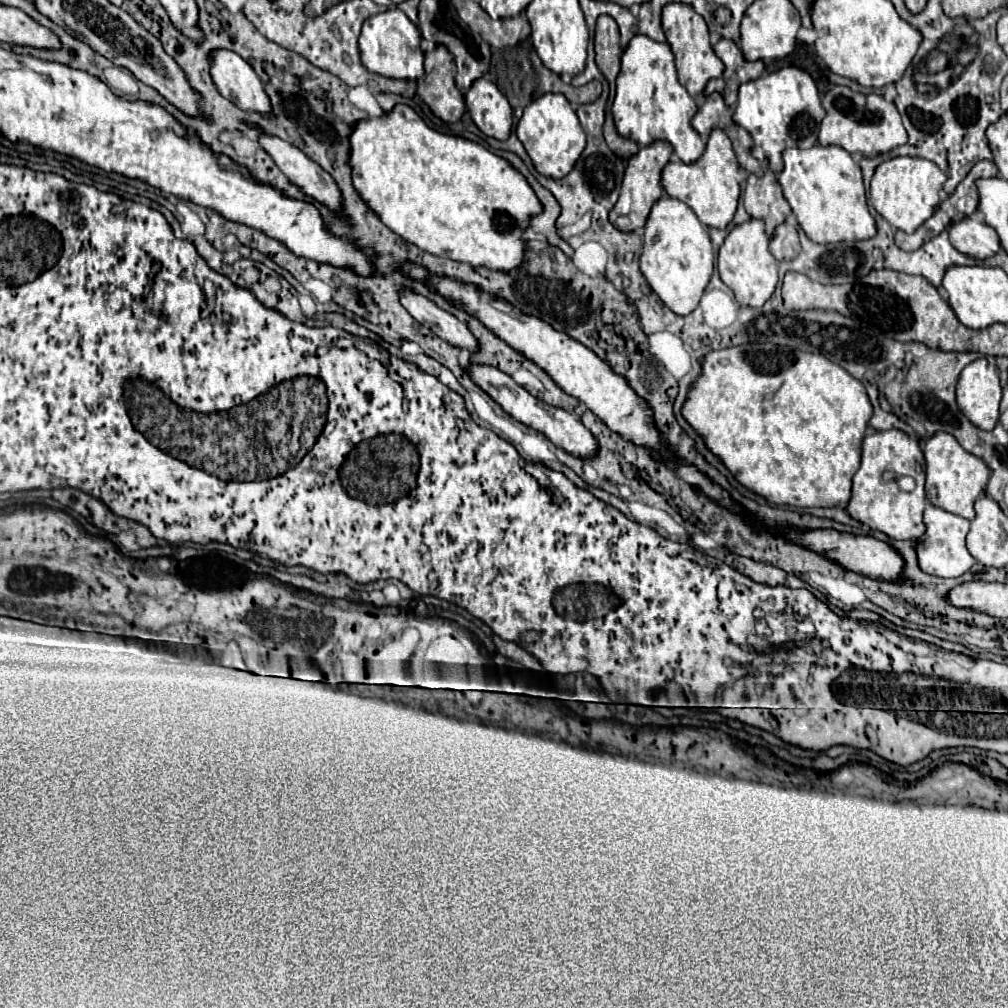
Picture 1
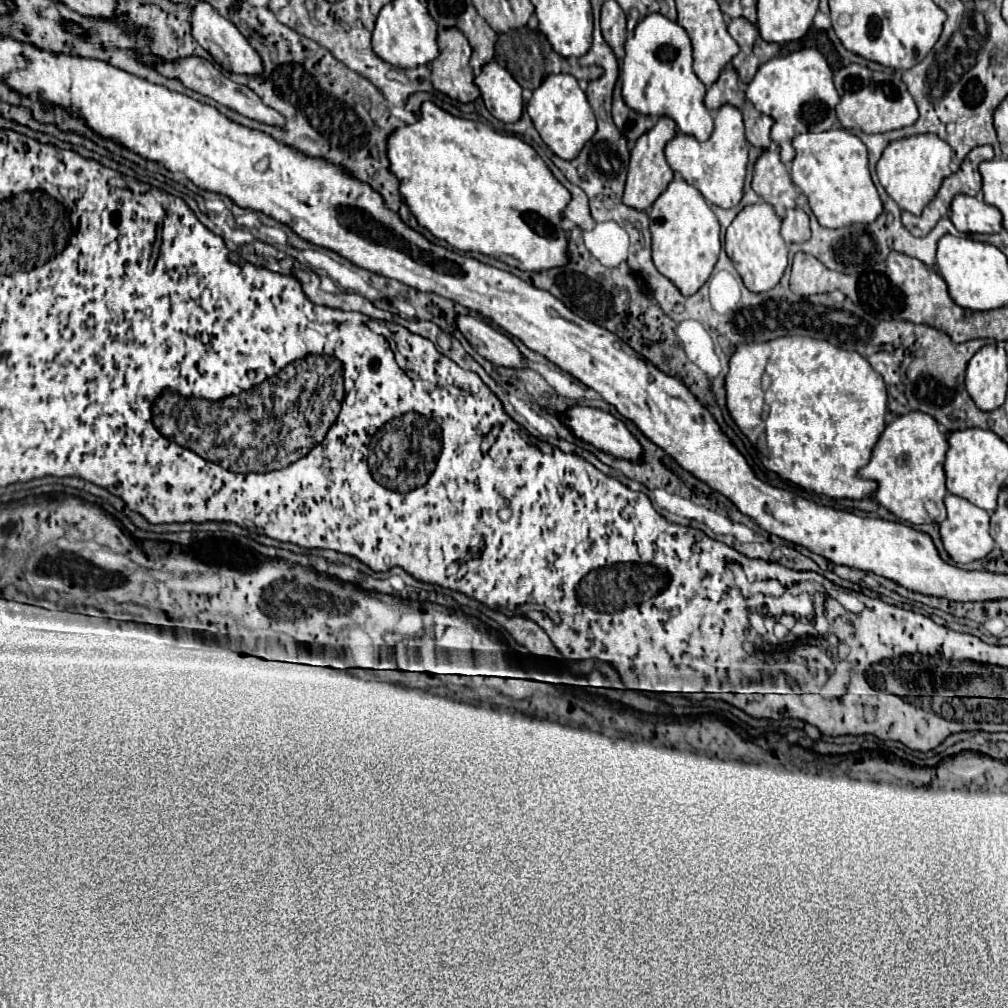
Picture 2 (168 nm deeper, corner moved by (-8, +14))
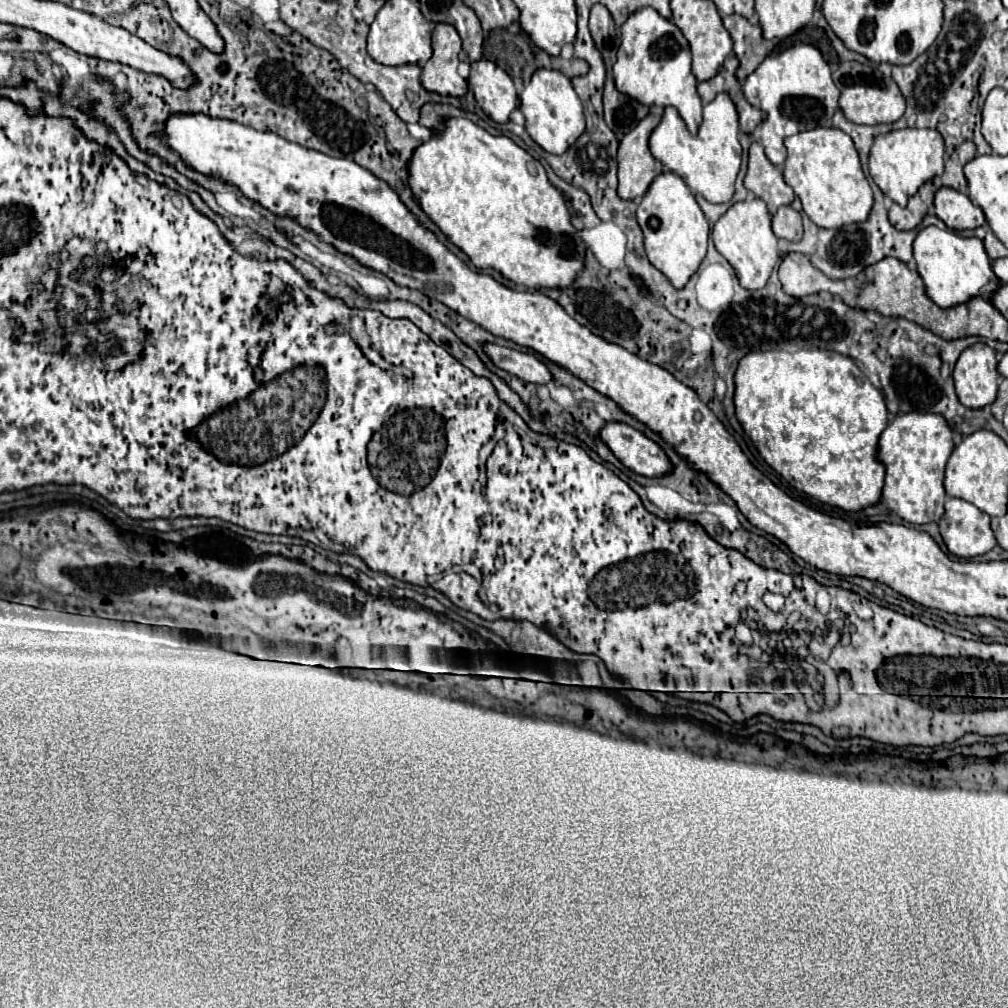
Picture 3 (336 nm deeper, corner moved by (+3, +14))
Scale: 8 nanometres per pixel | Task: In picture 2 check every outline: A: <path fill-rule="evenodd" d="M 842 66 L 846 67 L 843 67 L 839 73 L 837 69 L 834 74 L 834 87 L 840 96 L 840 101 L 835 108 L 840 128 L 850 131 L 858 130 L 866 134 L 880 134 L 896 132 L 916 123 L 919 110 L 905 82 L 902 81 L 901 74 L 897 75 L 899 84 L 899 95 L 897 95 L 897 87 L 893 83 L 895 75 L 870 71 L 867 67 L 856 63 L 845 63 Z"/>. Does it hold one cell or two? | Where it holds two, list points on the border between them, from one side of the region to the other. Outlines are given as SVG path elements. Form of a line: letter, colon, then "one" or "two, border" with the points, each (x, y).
A: one

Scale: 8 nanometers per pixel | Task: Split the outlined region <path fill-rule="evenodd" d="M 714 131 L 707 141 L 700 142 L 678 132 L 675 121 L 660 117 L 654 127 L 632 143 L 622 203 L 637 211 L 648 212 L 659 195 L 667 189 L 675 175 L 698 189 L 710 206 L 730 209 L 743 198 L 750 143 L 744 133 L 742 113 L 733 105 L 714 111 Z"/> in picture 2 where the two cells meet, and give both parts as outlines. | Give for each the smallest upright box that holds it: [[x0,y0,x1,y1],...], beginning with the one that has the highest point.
[[664,105,750,209],[622,117,678,212]]

